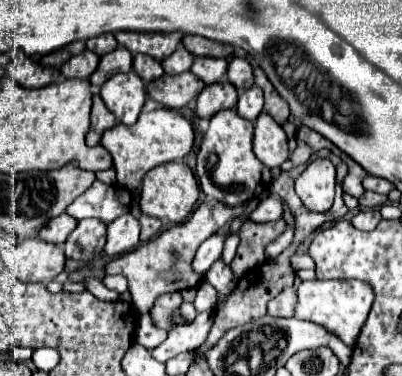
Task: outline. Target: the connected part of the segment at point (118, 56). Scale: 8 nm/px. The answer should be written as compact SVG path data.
M116 47L112 53L102 55L98 71L90 77L92 85L102 85L106 79L110 79L116 73L126 73L132 69L132 55L126 47Z

